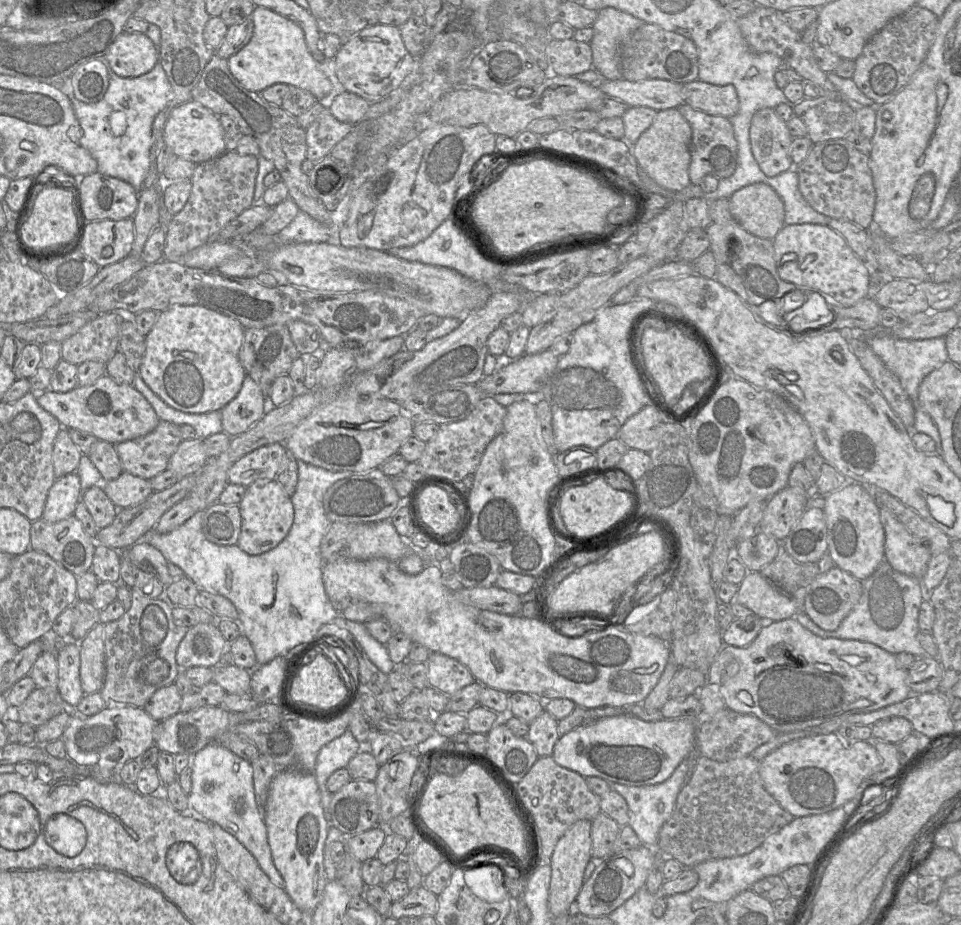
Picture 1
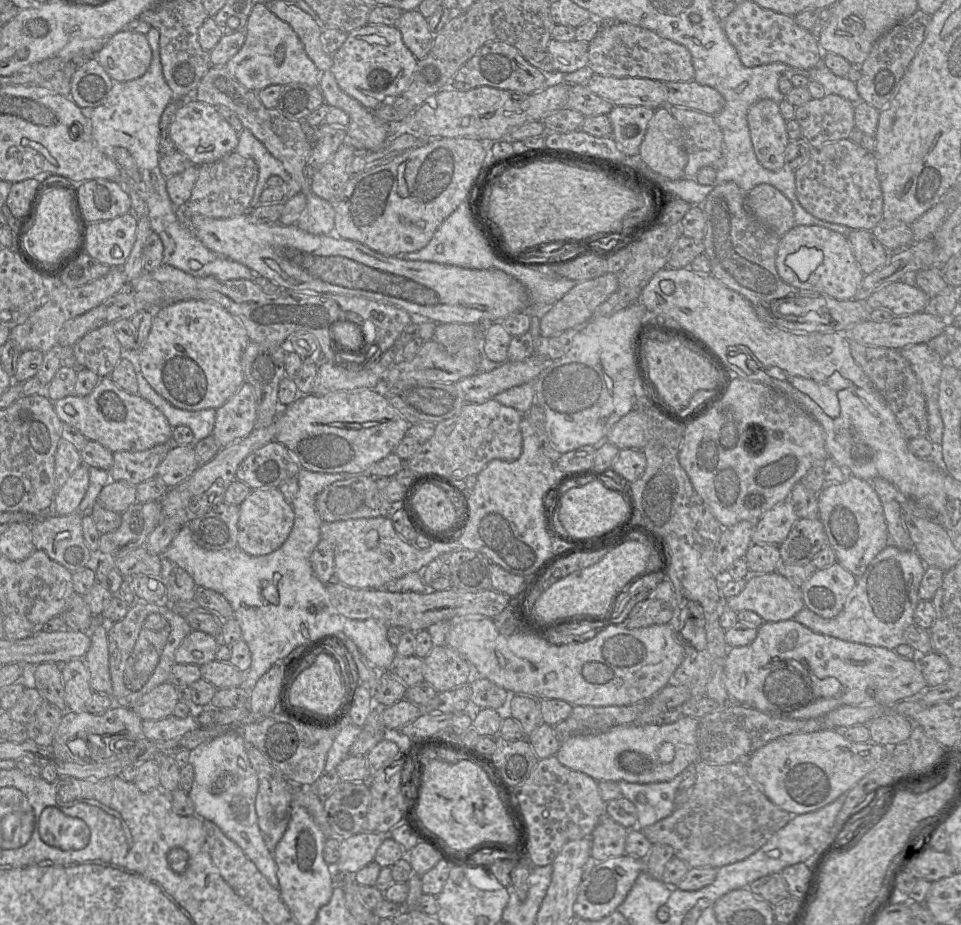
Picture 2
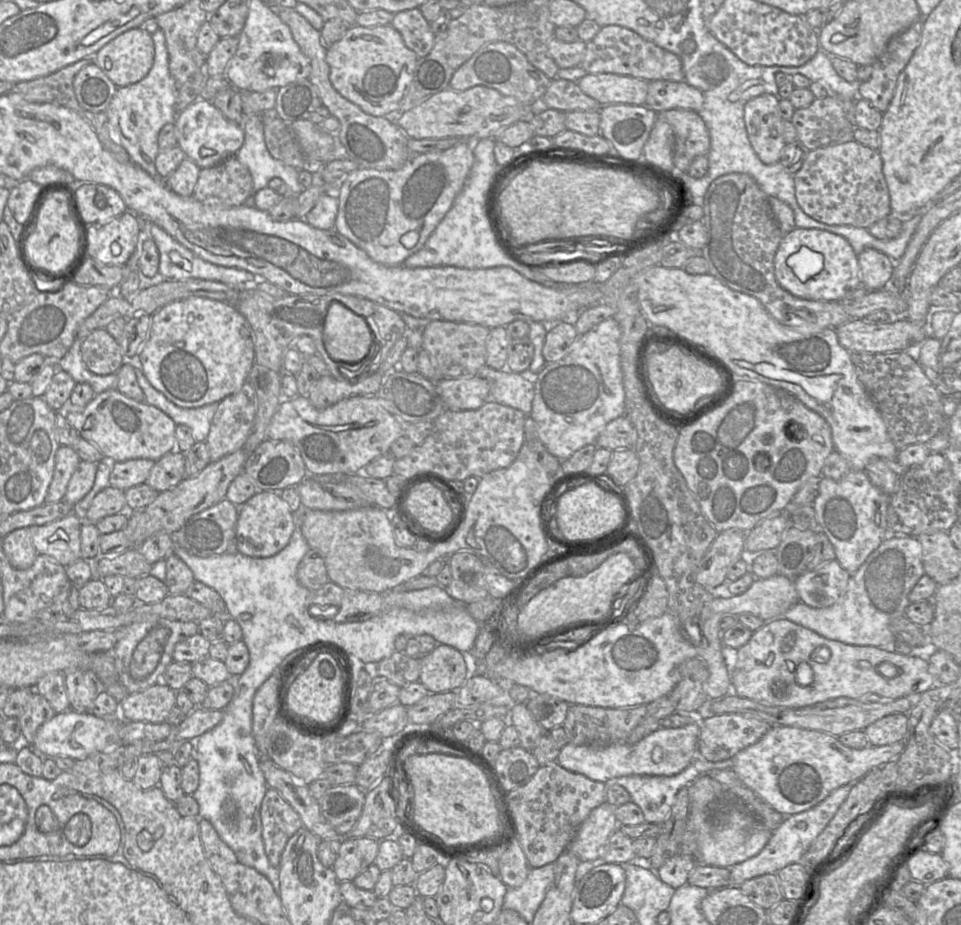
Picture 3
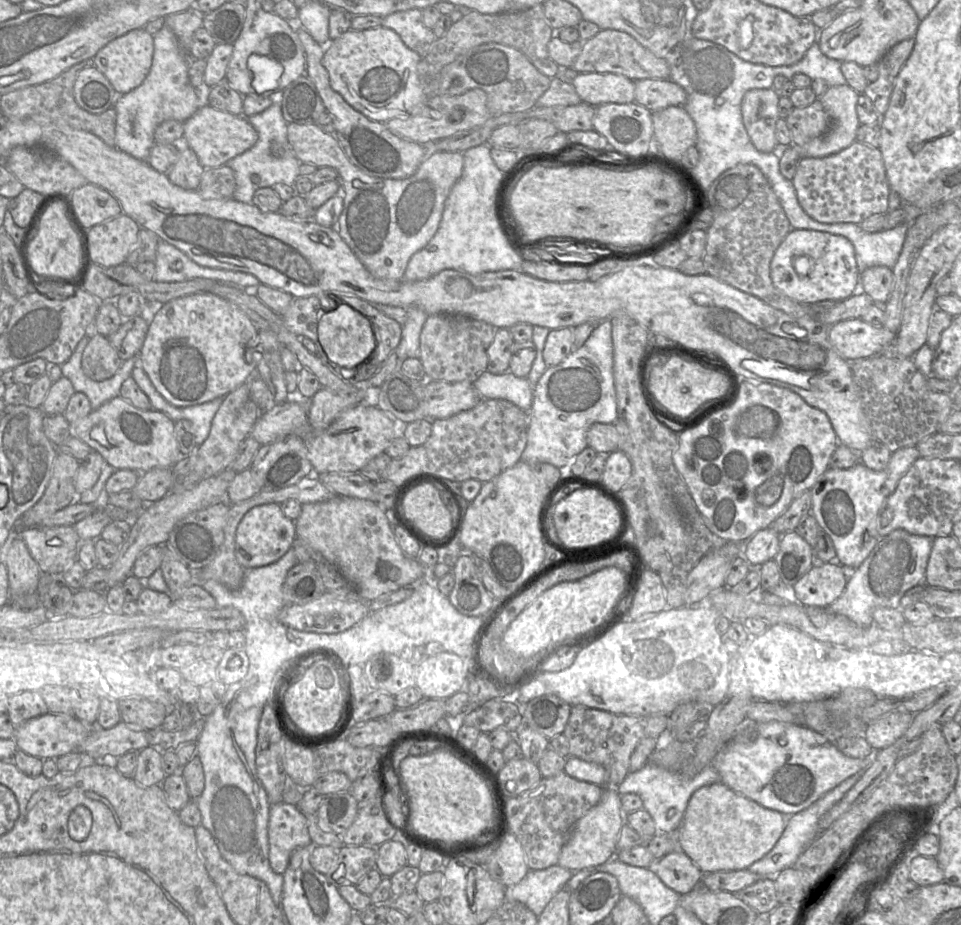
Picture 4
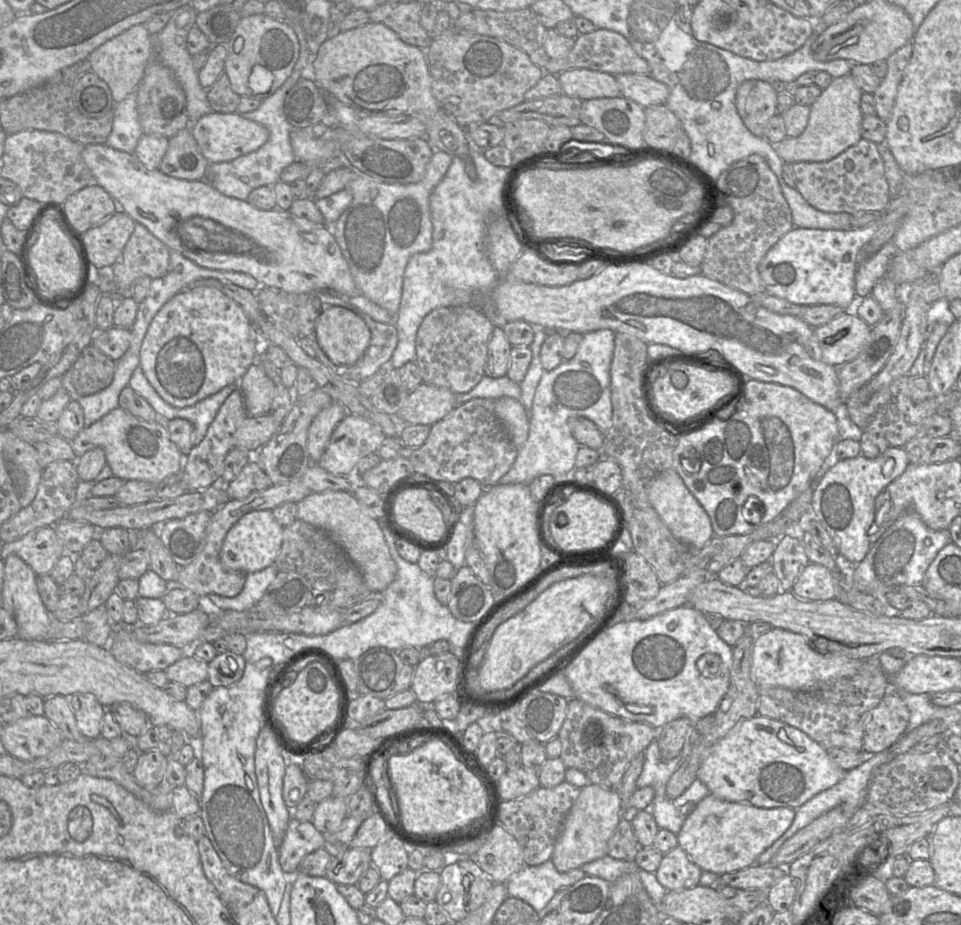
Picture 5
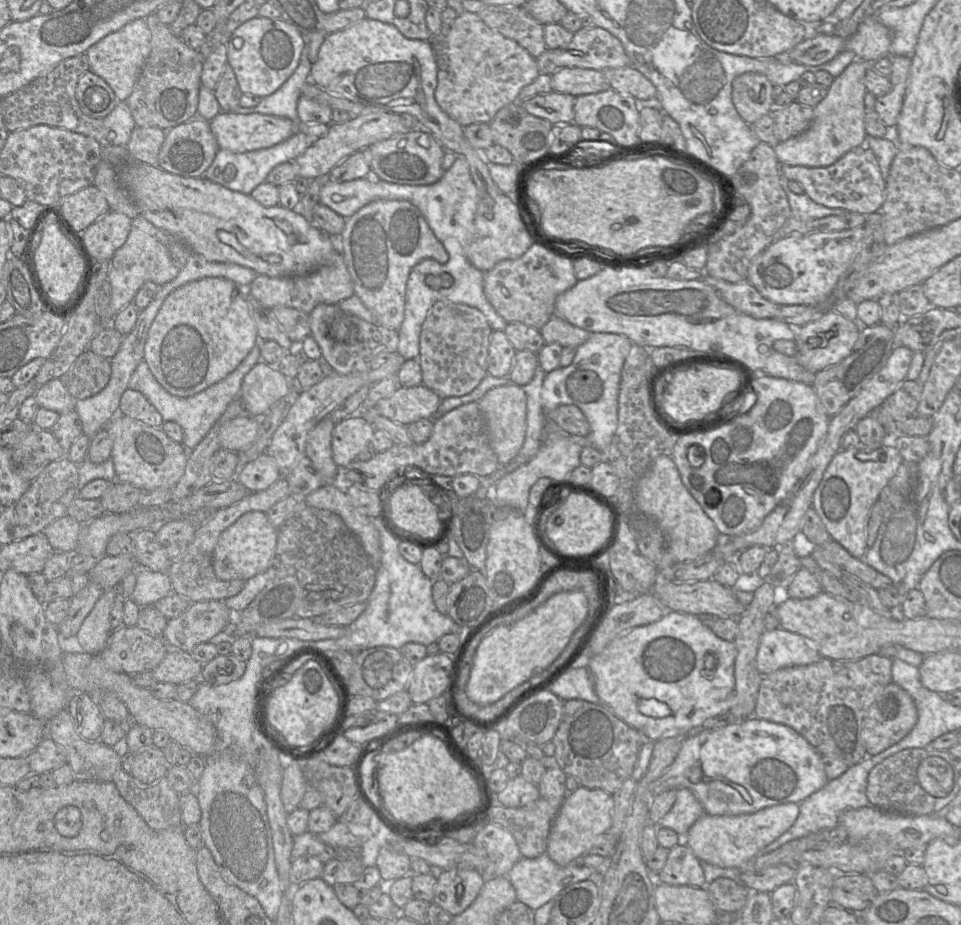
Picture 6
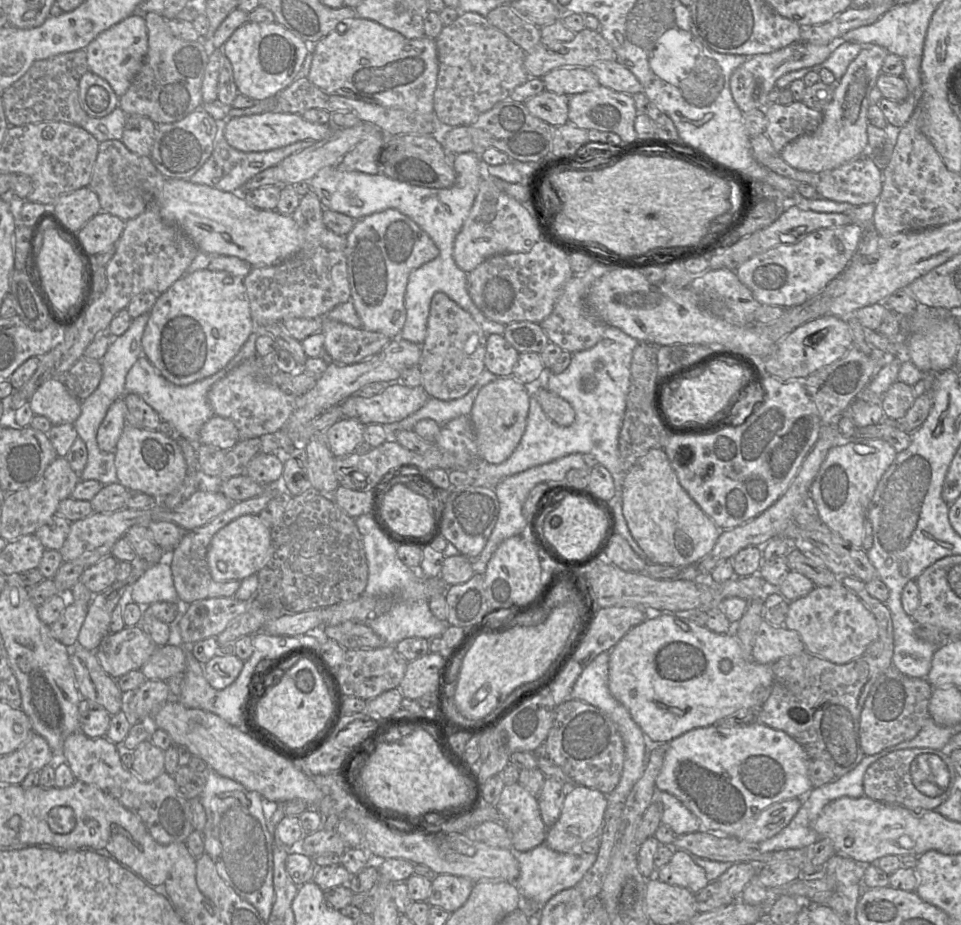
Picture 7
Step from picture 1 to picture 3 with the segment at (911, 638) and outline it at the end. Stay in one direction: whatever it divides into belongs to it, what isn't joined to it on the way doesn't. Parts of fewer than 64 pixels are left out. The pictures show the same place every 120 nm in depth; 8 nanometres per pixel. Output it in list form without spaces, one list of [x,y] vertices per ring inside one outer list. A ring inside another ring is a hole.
[[[888,535],[864,561],[859,569],[852,573],[846,591],[832,606],[812,608],[798,601],[782,616],[783,618],[810,629],[824,638],[857,646],[892,646],[895,637],[891,631],[891,622],[904,616],[910,604],[908,594],[918,580],[925,574],[922,564],[922,548],[916,537],[908,535]]]

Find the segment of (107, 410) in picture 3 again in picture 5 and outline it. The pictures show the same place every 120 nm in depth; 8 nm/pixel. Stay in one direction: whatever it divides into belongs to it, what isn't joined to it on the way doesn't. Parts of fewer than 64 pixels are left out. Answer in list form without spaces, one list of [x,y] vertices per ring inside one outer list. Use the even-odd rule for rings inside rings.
[[[119,406],[92,425],[84,427],[70,442],[77,458],[95,447],[102,448],[113,476],[123,481],[142,480],[159,484],[182,471],[184,457],[187,457],[171,441],[167,421],[159,417],[159,420],[148,422]]]

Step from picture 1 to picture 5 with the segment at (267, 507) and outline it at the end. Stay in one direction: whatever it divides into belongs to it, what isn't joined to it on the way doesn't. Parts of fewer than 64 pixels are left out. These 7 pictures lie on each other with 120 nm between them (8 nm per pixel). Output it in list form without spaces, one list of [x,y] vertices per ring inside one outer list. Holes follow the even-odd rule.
[[[270,510],[243,515],[224,538],[220,551],[222,567],[227,571],[254,573],[273,565],[281,549],[283,529]]]

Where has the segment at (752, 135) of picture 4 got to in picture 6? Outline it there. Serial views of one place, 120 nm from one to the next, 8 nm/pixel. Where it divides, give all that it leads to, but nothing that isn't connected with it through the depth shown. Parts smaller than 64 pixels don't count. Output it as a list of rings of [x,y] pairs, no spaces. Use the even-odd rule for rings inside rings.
[[[747,72],[732,82],[732,102],[740,117],[752,124],[774,108],[773,86],[763,74]]]

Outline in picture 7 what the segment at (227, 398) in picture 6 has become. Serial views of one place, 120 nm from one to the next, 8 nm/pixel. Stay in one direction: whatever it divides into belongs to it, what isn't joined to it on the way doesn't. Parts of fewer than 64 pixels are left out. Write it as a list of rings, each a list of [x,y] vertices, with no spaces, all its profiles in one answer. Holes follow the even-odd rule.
[[[253,323],[253,331],[250,334],[249,338],[241,347],[239,352],[233,357],[233,359],[227,364],[227,366],[224,369],[220,370],[219,372],[217,372],[216,374],[210,377],[204,378],[202,380],[196,381],[194,383],[185,386],[175,385],[172,382],[168,381],[152,365],[152,363],[148,360],[148,358],[142,354],[138,358],[138,360],[134,363],[134,365],[132,366],[132,368],[130,369],[130,371],[126,376],[126,381],[125,381],[126,393],[134,393],[139,395],[150,407],[152,407],[157,412],[157,414],[159,415],[162,421],[165,421],[173,425],[173,427],[176,429],[180,437],[183,437],[189,442],[198,445],[200,444],[199,436],[202,426],[214,416],[213,410],[207,398],[207,394],[210,387],[215,382],[226,376],[229,371],[231,371],[232,369],[243,363],[245,360],[258,357],[255,347],[257,337],[258,335],[257,332],[254,332],[254,323]]]

